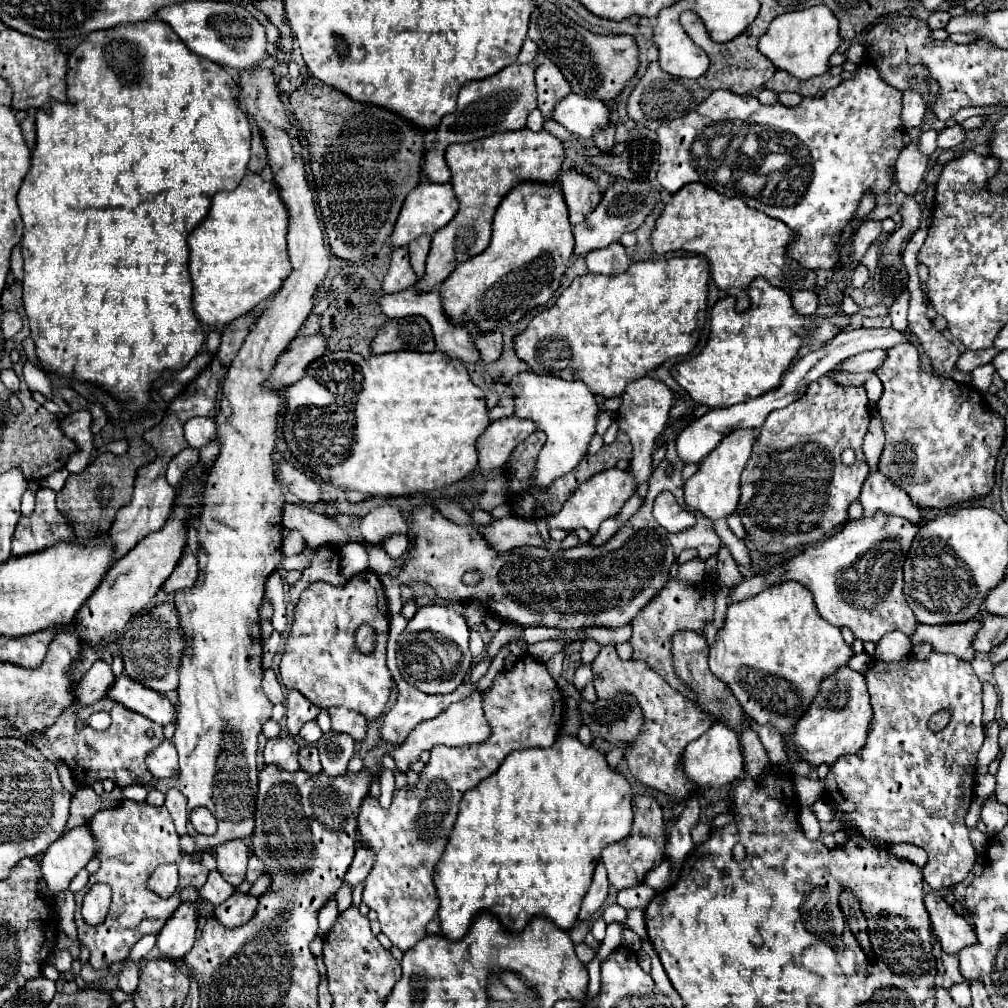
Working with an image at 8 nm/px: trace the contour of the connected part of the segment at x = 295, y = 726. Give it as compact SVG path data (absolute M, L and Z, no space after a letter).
M296 690L288 692L288 698L286 698L286 728L292 736L298 736L300 728L306 722L316 720L318 714L320 714L320 708L314 706L310 700L302 698Z

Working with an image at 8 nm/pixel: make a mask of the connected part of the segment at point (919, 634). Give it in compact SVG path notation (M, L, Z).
M980 618L964 622L964 624L940 624L940 626L918 624L916 632L912 634L912 644L930 642L936 652L954 654L960 660L972 662L976 654L972 648L972 642L980 626L982 626Z

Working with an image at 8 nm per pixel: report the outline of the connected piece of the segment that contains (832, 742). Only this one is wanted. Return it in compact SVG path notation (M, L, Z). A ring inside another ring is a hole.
M842 666L832 676L820 682L812 704L794 726L794 734L790 734L790 740L786 740L786 750L790 746L810 766L832 766L840 756L856 754L866 744L870 720L872 706L864 676L850 670L848 666Z

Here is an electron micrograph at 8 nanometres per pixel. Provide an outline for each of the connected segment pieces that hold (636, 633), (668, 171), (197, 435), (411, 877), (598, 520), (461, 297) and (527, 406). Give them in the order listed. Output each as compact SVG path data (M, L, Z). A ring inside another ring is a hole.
M716 578L704 580L698 586L668 580L666 586L654 596L654 600L650 600L650 604L646 604L646 608L642 608L642 612L632 620L630 644L634 646L634 660L644 660L676 692L682 692L682 696L690 700L696 700L696 692L690 686L686 686L674 672L672 638L676 632L682 630L694 630L698 634L704 632L704 626L714 618L714 588L716 588Z
M860 64L858 74L850 80L842 80L840 86L832 88L830 92L824 92L816 98L802 98L798 106L784 106L780 102L766 106L760 104L756 96L738 96L726 90L712 92L710 98L706 98L696 110L690 114L670 120L658 128L658 142L660 142L660 170L658 170L658 182L668 192L678 192L682 186L690 182L700 180L700 172L696 170L694 156L692 156L692 144L702 136L704 128L718 124L718 122L748 122L758 124L766 128L766 140L778 140L778 144L788 146L790 150L796 148L798 162L792 166L792 170L786 172L782 180L776 180L774 192L772 192L772 212L766 212L772 218L782 220L788 228L794 230L796 240L790 242L788 254L790 258L798 260L804 268L812 270L834 270L840 252L836 250L836 244L840 242L840 236L848 222L854 218L854 212L866 192L872 192L876 196L888 192L888 188L894 184L894 164L898 154L904 150L904 128L900 122L902 112L902 92L894 86L886 84L882 76L878 76L878 68L874 64Z
M192 418L184 424L184 436L192 448L202 448L216 438L216 424L212 418Z
M528 654L514 662L510 670L500 672L482 698L484 715L492 728L486 744L458 748L434 746L430 752L432 758L428 766L424 766L416 788L396 790L392 806L386 810L372 796L366 796L360 806L358 830L364 844L376 856L376 864L366 878L364 902L378 914L382 932L400 950L408 950L422 940L426 936L426 924L438 912L438 896L432 884L434 864L446 848L464 792L494 774L510 752L550 748L560 730L562 694L546 666Z
M610 468L606 472L600 472L596 476L592 476L590 480L586 480L584 484L578 486L578 492L574 492L566 502L564 502L564 508L558 512L558 514L552 514L546 518L546 524L548 524L548 530L554 530L554 528L562 528L566 532L570 530L576 530L576 528L588 528L592 534L598 532L600 524L606 520L606 518L612 518L620 512L620 508L626 504L626 500L636 492L636 482L632 478L630 472L626 470L620 470L620 468Z
M518 184L496 210L490 246L482 254L458 264L442 282L438 292L448 320L456 326L474 324L480 332L512 326L556 294L572 250L574 236L560 186Z
M520 372L512 378L510 386L516 396L516 412L518 418L528 418L536 424L538 430L546 432L548 440L542 448L536 468L532 472L532 480L538 488L550 488L554 480L562 478L566 472L572 472L582 456L586 456L592 436L596 434L596 418L600 412L596 396L580 384L582 380L566 382L554 376L538 376L534 372Z

